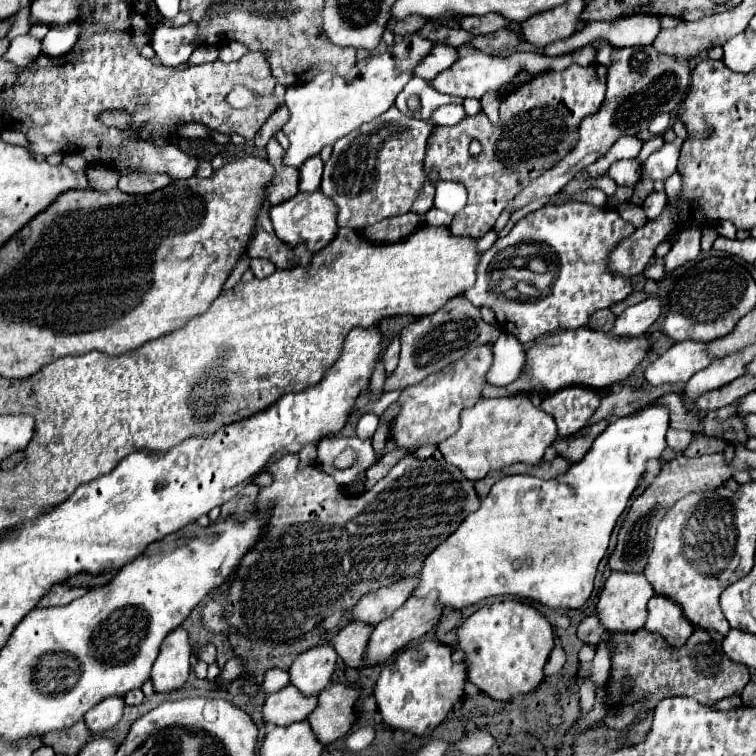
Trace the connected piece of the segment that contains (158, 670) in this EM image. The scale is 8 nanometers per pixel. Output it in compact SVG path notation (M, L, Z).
M178 627L166 635L160 645L160 655L152 667L152 681L158 693L180 689L190 675L190 653L186 629Z

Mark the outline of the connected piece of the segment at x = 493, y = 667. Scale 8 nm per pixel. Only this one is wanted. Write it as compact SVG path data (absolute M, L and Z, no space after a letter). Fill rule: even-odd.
M506 599L472 613L458 629L458 647L466 655L464 661L468 665L468 681L472 681L478 689L482 689L488 697L496 701L512 701L516 695L530 693L542 683L544 665L554 647L554 631L548 619L532 605L526 605L516 599Z

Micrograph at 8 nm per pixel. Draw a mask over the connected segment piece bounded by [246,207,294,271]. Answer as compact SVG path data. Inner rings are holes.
M264 207L260 211L252 241L248 245L248 257L262 257L262 259L272 259L272 263L276 263L278 271L288 271L294 267L288 267L288 251L292 251L292 247L288 247L286 243L282 243L270 223L268 217L268 207Z

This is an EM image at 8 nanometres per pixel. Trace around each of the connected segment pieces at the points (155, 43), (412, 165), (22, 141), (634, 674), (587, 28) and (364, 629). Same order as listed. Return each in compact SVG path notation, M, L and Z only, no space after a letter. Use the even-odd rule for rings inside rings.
M196 23L184 27L158 27L152 37L152 47L164 65L180 65L190 59L192 51L200 47Z
M390 107L380 117L364 123L360 129L342 137L332 151L332 157L324 165L322 193L332 197L338 205L338 225L350 229L364 229L380 219L408 213L420 187L424 185L424 151L428 135L436 125L432 121L420 121Z
M4 129L3 132L1 133L1 139L6 142L6 143L10 143L10 144L14 144L14 145L20 145L22 147L26 147L26 149L28 149L28 151L31 153L31 155L34 157L34 159L36 159L36 161L42 161L44 160L44 156L43 155L34 155L31 151L30 151L30 146L28 145L28 141L26 139L26 136L23 133L20 133L19 131L14 131L14 130L10 130L10 129Z
M696 627L688 637L684 647L670 649L664 639L646 629L636 633L614 633L610 637L612 647L612 671L608 681L610 707L626 707L646 697L642 711L636 715L634 723L646 719L650 711L656 709L660 699L666 697L692 697L700 705L714 705L724 697L734 693L742 693L746 683L750 681L750 671L742 663L736 663L724 655L722 647L708 635L708 631ZM630 681L630 691L624 691L624 683ZM624 695L624 699L622 699Z
M634 15L624 17L614 23L588 23L576 35L560 43L552 43L546 47L546 55L568 55L586 45L592 45L596 39L606 39L614 47L632 47L632 45L652 45L656 35L660 33L660 19L656 15Z
M352 621L350 625L346 625L340 633L336 633L330 639L336 653L342 657L342 661L348 667L354 667L354 669L368 667L368 663L364 663L364 653L366 653L366 645L368 645L372 629L374 625L370 623Z

